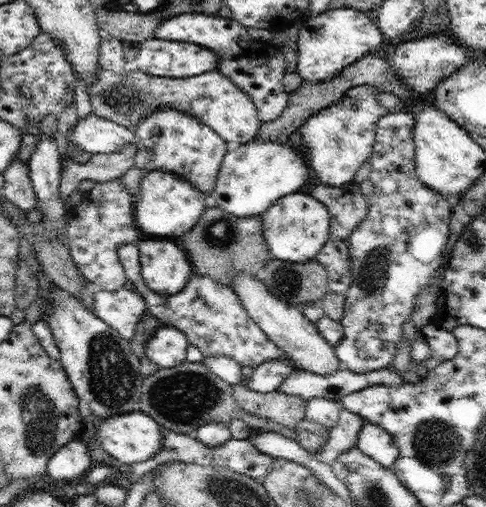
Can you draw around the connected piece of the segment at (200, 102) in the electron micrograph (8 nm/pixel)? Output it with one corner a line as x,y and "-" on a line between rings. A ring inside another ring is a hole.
137,67
128,74
99,69
97,79
90,85
88,92
95,115
132,129
135,129
142,117
149,117
160,107
176,107
196,117
226,142
249,143
256,137
262,124
253,100
219,70
188,78
168,78
146,74

